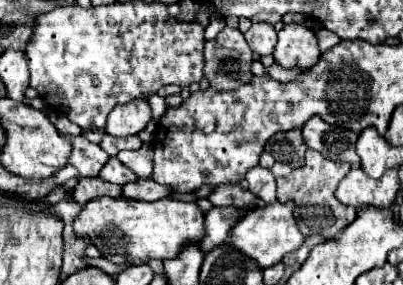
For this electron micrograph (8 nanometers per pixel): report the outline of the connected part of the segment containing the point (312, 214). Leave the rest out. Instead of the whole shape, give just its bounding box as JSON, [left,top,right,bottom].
[278,150,356,238]

